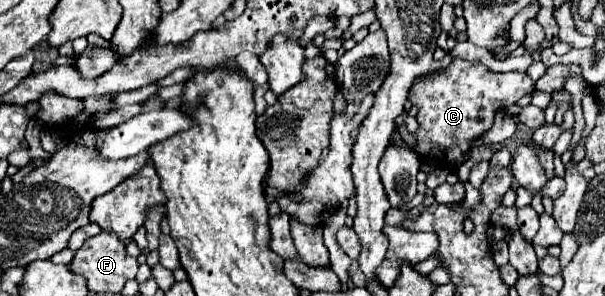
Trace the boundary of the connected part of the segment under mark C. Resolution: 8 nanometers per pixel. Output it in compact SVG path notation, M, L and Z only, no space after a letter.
M455 58L445 72L429 76L409 92L411 102L419 108L419 130L413 134L415 146L411 150L415 150L419 158L435 158L447 166L459 166L471 152L471 144L483 138L483 134L493 126L495 110L515 104L533 90L535 84L527 74L499 74L491 72L483 64Z

